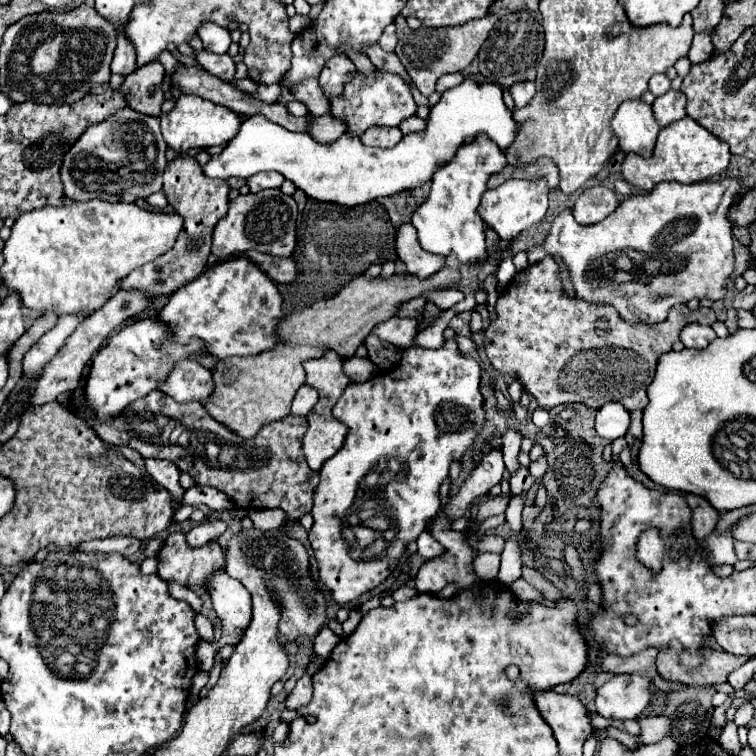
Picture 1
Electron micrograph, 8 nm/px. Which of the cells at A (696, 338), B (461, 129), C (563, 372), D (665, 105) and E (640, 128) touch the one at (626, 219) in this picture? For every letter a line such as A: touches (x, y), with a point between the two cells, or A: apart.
A: apart
B: apart
C: touches (623, 317)
D: apart
E: apart

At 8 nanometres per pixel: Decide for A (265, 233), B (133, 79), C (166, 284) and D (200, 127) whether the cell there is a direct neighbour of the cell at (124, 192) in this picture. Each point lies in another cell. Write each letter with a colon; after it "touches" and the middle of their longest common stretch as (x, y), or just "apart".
A: apart
B: touches (141, 112)
C: touches (162, 176)
D: touches (161, 132)

